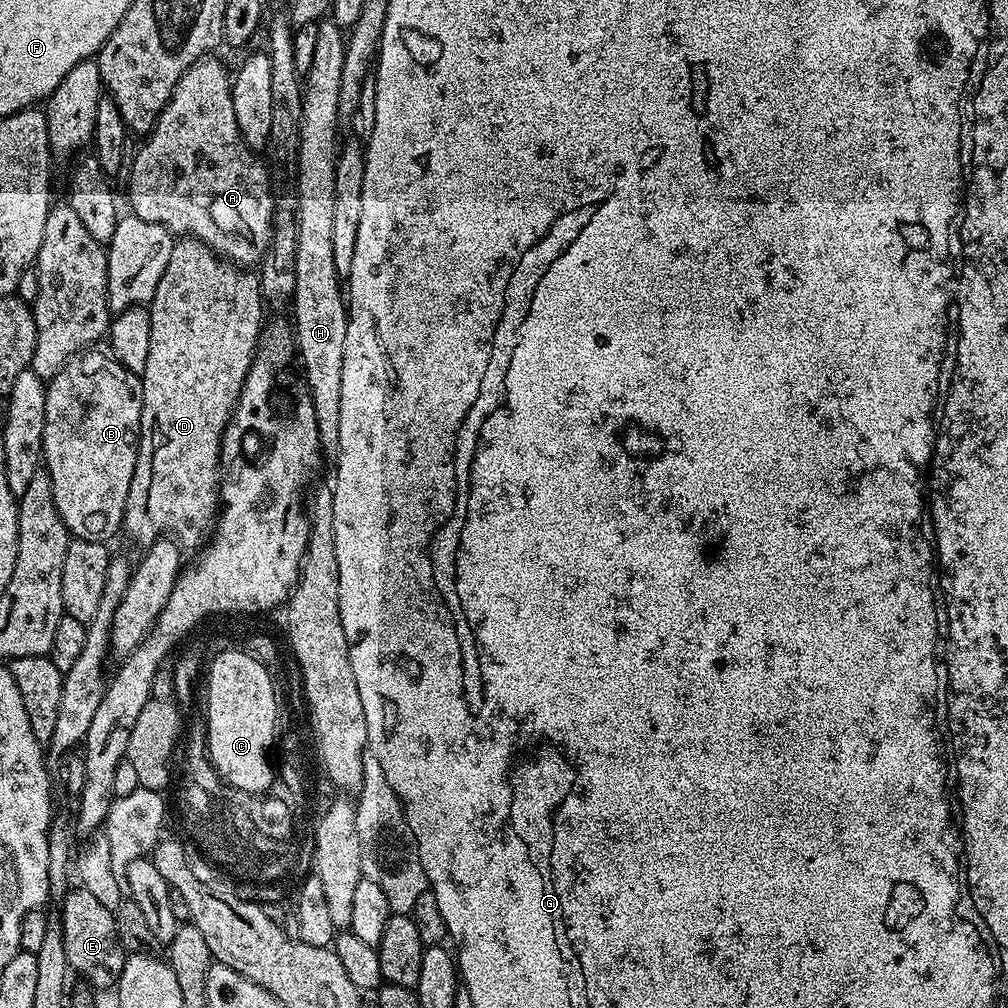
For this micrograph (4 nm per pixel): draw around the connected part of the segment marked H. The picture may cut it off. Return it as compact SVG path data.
M331 18L321 19L316 24L316 33L314 59L310 61L310 70L302 80L300 142L295 151L297 257L294 258L295 283L290 307L298 364L300 360L304 367L304 384L308 387L306 396L314 406L320 446L325 453L335 454L340 450L338 413L342 407L342 346L346 346L348 310L341 279L334 270L331 228L334 218L334 170L338 155L336 127L342 124L338 114L338 93L342 91L346 36L340 25Z

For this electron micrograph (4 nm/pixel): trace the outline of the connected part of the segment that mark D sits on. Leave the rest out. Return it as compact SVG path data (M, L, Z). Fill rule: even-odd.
M180 238L173 243L170 250L170 262L166 262L166 270L162 270L162 278L158 282L158 290L154 290L154 298L148 308L150 314L150 355L146 357L146 366L142 373L142 391L140 401L140 442L136 450L134 478L130 482L130 494L126 498L123 531L136 544L147 546L165 534L171 534L185 549L195 549L205 543L206 537L214 527L218 515L218 469L220 467L220 438L224 428L232 419L232 412L240 397L242 386L246 382L246 374L256 356L256 344L260 341L260 333L266 322L262 297L262 284L254 277L247 276L247 271L239 270L237 265L219 257L199 238Z

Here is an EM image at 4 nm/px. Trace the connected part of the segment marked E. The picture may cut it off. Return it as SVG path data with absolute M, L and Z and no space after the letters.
M82 886L73 887L62 901L64 917L58 920L58 927L62 930L62 938L66 946L66 958L69 969L84 979L89 980L96 988L115 989L122 974L125 950L120 944L116 917L113 909L102 906L90 890Z

